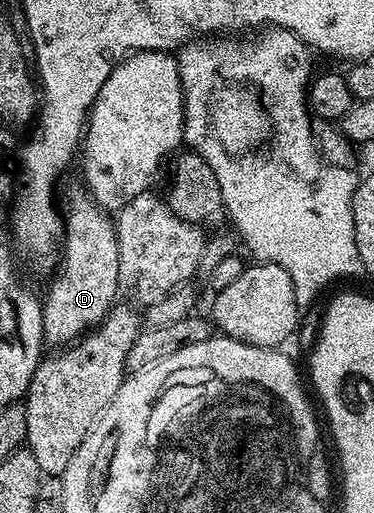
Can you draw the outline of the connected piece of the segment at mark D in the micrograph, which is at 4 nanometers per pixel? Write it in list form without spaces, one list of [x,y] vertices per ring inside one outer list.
[[[81,191],[69,199],[69,209],[65,211],[64,244],[55,278],[43,297],[42,331],[44,342],[52,347],[64,347],[81,339],[104,319],[119,297],[120,255],[116,241],[114,220],[90,194]]]

